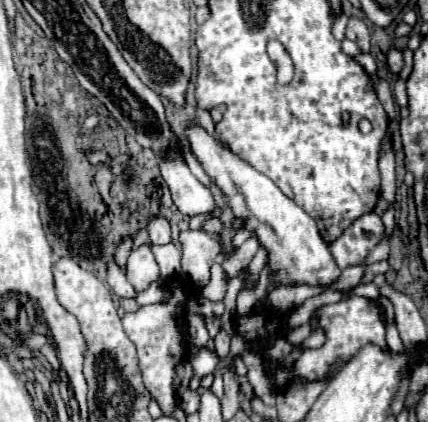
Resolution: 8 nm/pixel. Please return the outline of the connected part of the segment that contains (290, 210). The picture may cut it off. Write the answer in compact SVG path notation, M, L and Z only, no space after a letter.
M202 126L190 128L188 140L192 154L204 166L208 176L222 188L234 216L246 218L246 228L250 228L260 238L260 244L268 250L268 266L276 272L270 288L290 282L330 284L340 276L340 268L332 260L328 244L320 236L312 216L308 216L298 204L282 194L282 190L268 176L256 172L246 160L232 154L228 148L220 148Z

